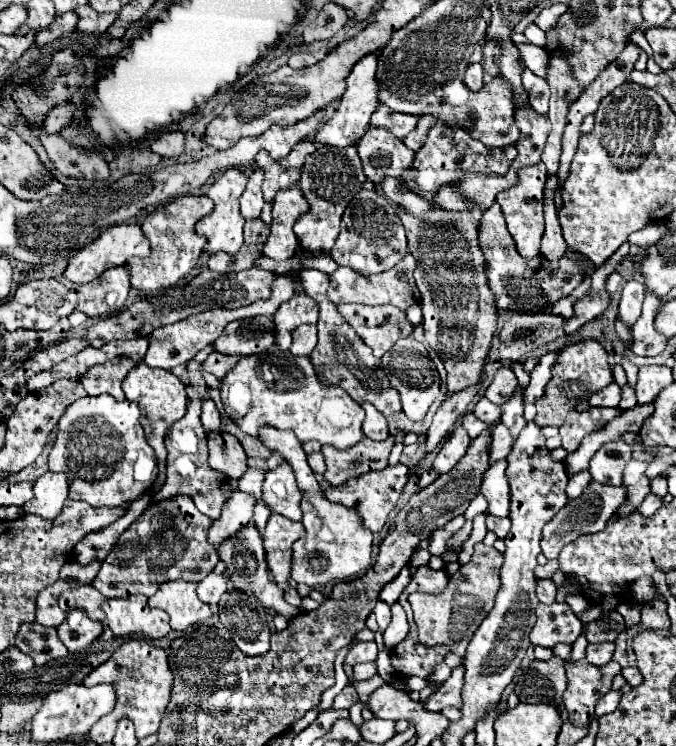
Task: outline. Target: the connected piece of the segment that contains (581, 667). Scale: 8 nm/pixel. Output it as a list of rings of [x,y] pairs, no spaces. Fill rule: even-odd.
[[[588,660],[564,662],[568,686],[564,690],[562,702],[570,714],[570,722],[574,726],[586,726],[594,718],[596,702],[610,692],[612,678],[620,674],[622,666],[614,660],[598,668]]]

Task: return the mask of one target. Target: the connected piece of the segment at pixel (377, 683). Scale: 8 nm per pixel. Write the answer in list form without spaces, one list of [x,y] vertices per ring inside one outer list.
[[[344,663],[343,668],[345,673],[351,682],[351,685],[356,688],[356,692],[358,692],[358,696],[360,696],[360,702],[362,702],[362,716],[364,716],[364,720],[370,720],[370,718],[374,718],[374,714],[370,714],[370,708],[368,708],[368,698],[374,690],[382,686],[384,684],[384,680],[380,678],[377,674],[364,682],[356,682],[353,676],[353,667]]]

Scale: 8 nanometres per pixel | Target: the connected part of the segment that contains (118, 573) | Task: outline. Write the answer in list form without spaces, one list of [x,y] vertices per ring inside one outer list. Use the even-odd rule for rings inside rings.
[[[174,496],[150,504],[146,512],[118,538],[118,544],[102,562],[98,576],[90,582],[106,598],[124,598],[128,594],[152,596],[168,580],[200,582],[220,562],[214,546],[206,542],[212,520],[198,512],[186,496]]]

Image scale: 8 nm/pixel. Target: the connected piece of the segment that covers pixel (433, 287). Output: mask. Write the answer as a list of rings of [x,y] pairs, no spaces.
[[[432,204],[432,212],[428,216],[412,216],[406,214],[404,210],[398,212],[406,234],[408,234],[408,252],[416,258],[416,284],[422,294],[422,314],[424,314],[424,334],[432,350],[442,358],[446,372],[448,372],[448,394],[464,390],[472,384],[478,382],[480,370],[486,364],[488,350],[490,350],[490,340],[496,330],[496,304],[494,296],[488,288],[486,276],[484,276],[484,256],[478,246],[478,224],[483,211],[474,207],[471,212],[458,213],[444,210],[436,204]]]

